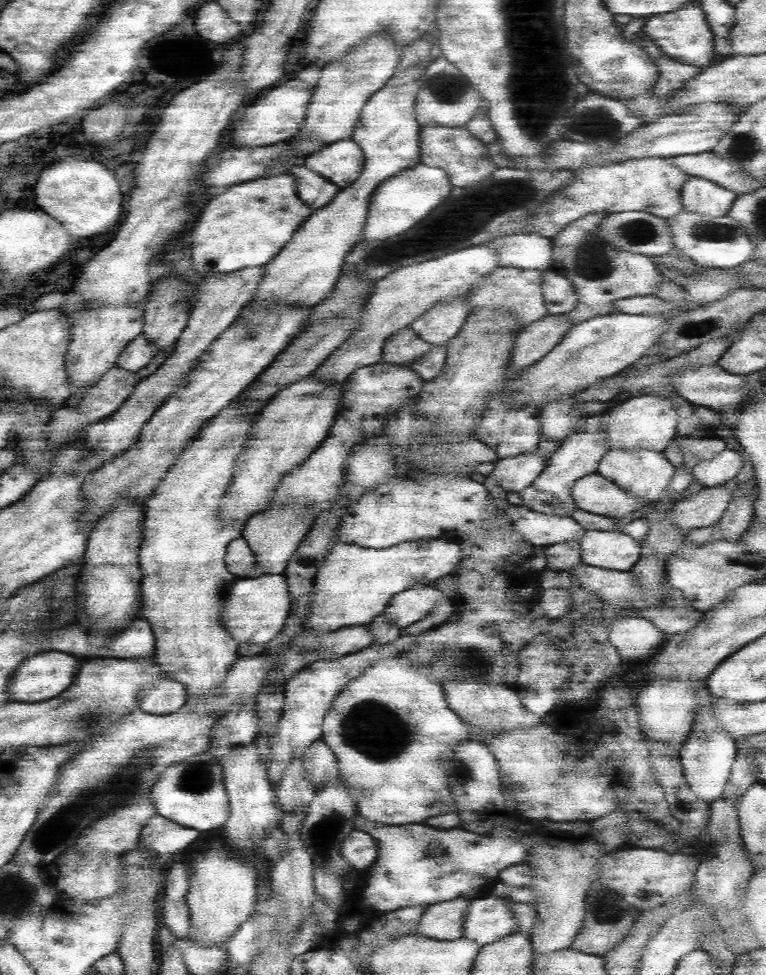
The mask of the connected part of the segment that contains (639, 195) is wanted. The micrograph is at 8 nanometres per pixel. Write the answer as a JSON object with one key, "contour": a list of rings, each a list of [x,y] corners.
{"contour":[[[634,160],[628,164],[610,164],[602,168],[586,168],[576,172],[578,182],[568,186],[550,202],[544,202],[534,216],[534,234],[544,238],[556,238],[570,222],[586,216],[588,212],[608,210],[618,212],[648,212],[660,218],[670,218],[684,210],[682,206],[682,184],[686,182],[686,172],[668,166],[668,160]]]}

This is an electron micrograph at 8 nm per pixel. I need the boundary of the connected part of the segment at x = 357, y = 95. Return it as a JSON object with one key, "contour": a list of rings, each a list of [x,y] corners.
{"contour":[[[374,36],[368,42],[354,48],[354,52],[346,56],[340,64],[326,68],[326,72],[322,74],[322,80],[312,92],[312,98],[306,106],[306,116],[298,132],[294,132],[294,136],[290,136],[284,142],[282,156],[308,158],[308,156],[314,156],[316,152],[322,152],[328,146],[328,142],[334,144],[342,138],[348,140],[360,122],[366,102],[372,98],[374,92],[382,90],[386,82],[394,76],[394,72],[398,70],[400,58],[402,54],[396,52],[390,38]]]}

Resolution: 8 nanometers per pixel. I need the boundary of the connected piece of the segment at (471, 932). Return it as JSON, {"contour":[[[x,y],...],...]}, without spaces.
{"contour":[[[498,896],[472,900],[464,922],[464,938],[488,946],[506,936],[514,936],[518,932],[518,920],[512,914],[510,906],[510,898]]]}

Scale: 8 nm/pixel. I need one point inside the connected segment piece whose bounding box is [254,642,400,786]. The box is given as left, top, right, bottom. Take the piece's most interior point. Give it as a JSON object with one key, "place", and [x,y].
{"place":[310,694]}

